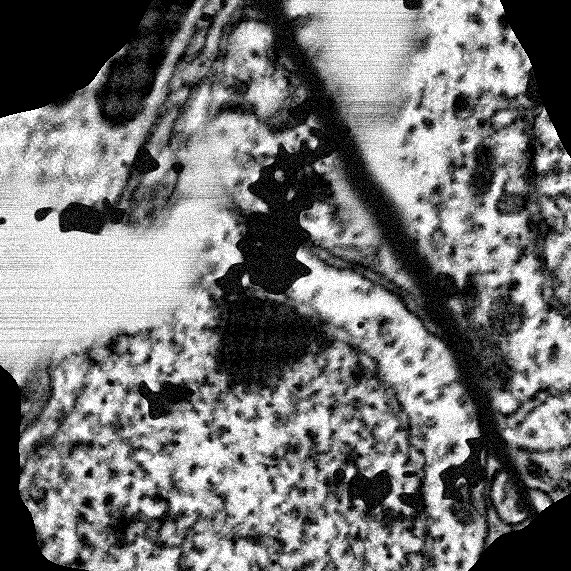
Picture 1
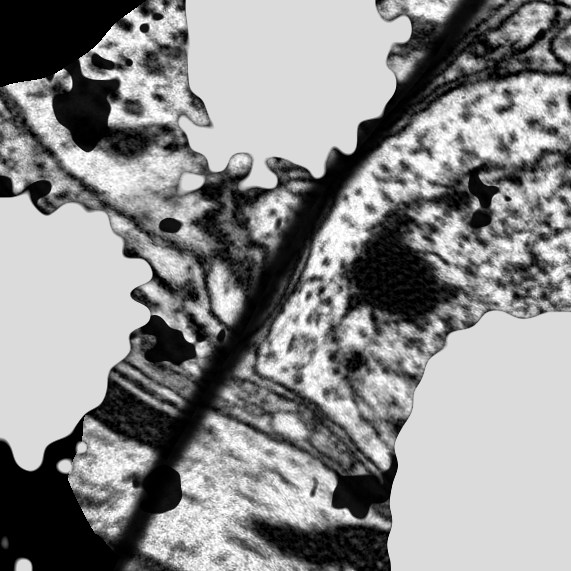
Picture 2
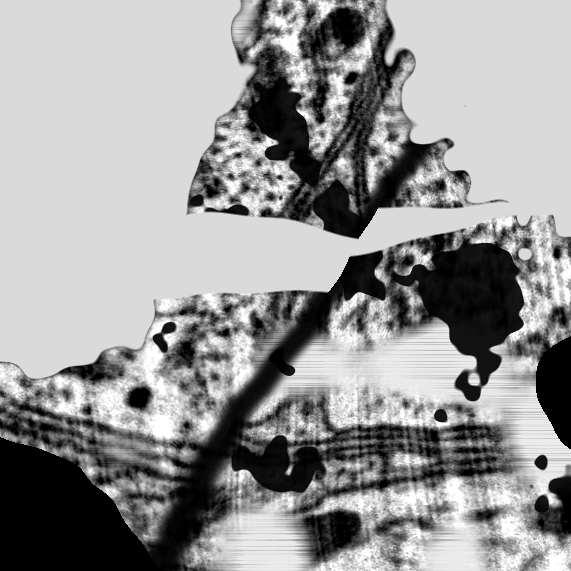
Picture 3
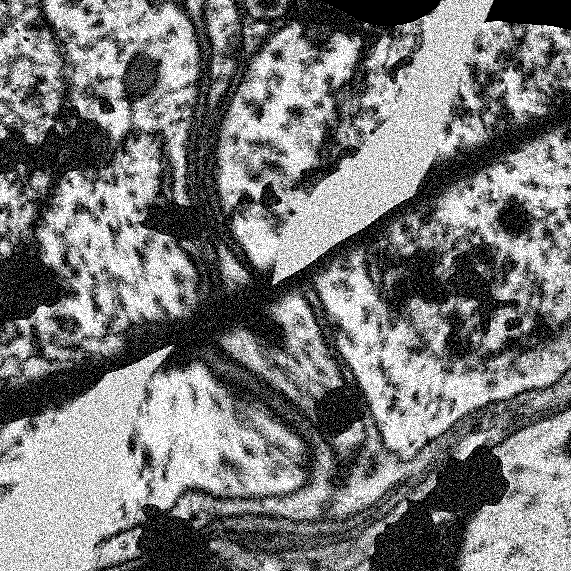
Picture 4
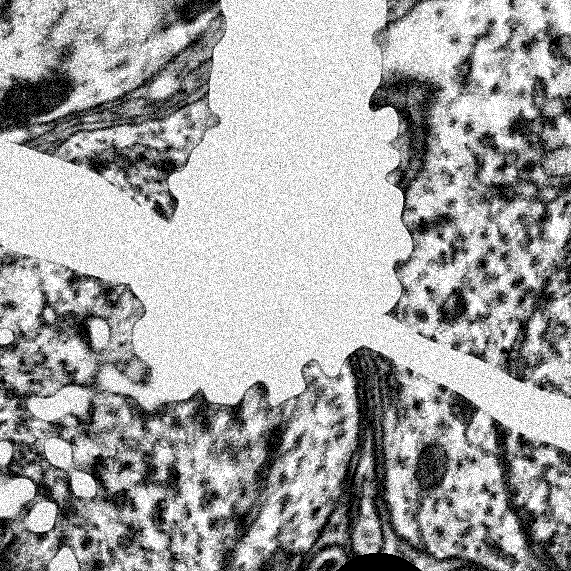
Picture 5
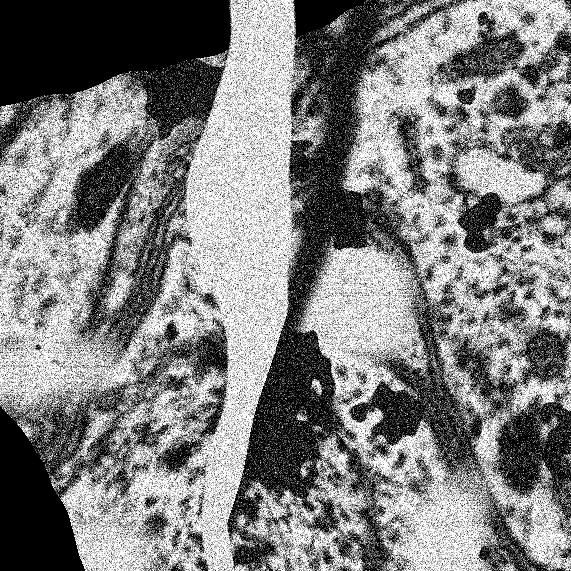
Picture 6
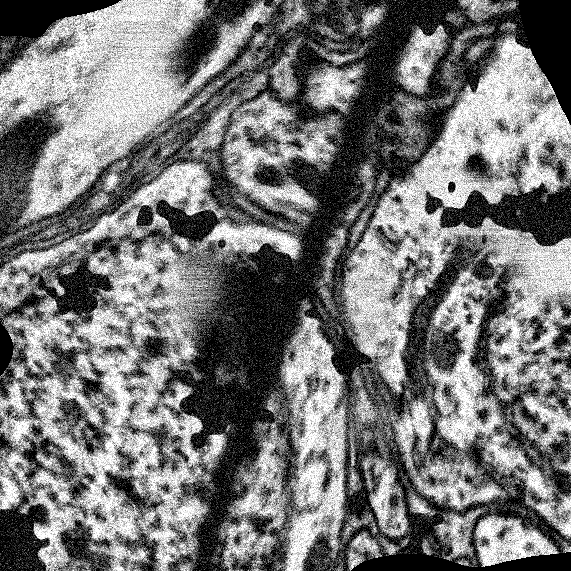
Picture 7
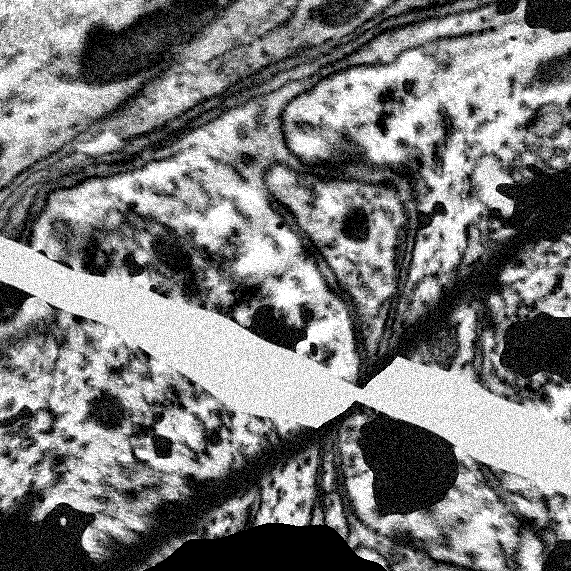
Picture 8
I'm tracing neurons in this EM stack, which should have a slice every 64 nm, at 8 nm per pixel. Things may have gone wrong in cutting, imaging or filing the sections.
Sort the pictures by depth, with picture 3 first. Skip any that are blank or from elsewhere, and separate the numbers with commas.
3, 6, 8, 4, 5, 2, 1, 7

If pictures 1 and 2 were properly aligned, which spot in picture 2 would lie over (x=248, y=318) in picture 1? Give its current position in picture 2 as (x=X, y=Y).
(x=366, y=282)

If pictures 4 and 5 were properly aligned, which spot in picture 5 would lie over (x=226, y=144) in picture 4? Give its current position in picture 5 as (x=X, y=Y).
(x=351, y=415)

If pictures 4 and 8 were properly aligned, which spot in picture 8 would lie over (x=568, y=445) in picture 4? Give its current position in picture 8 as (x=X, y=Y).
(x=5, y=140)

